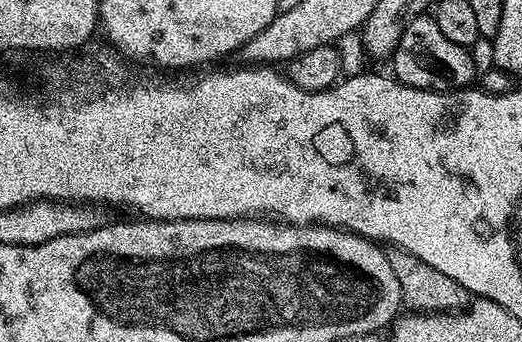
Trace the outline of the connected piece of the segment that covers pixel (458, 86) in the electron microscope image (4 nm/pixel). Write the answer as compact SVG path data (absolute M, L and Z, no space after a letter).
M421 16L406 24L406 32L402 32L402 40L398 40L390 59L391 73L396 81L419 90L462 90L478 78L472 53L469 47L453 44L438 28L435 17Z

